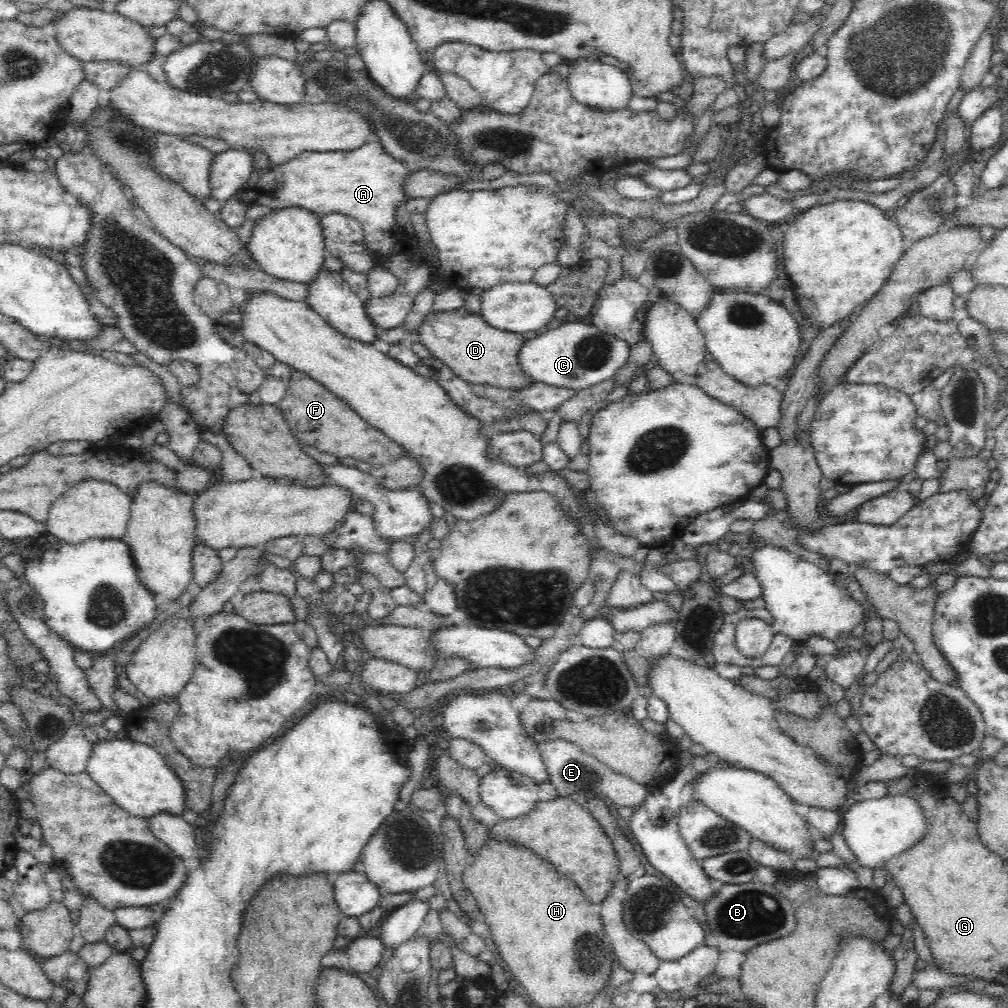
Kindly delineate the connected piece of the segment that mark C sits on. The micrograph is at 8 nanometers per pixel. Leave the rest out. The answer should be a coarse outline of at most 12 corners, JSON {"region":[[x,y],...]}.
{"region":[[572,318],[525,339],[533,381],[580,391],[628,362],[626,340]]}

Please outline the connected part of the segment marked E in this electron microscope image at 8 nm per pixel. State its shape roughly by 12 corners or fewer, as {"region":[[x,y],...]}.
{"region":[[566,740],[539,743],[558,796],[606,794],[643,806],[649,791]]}

